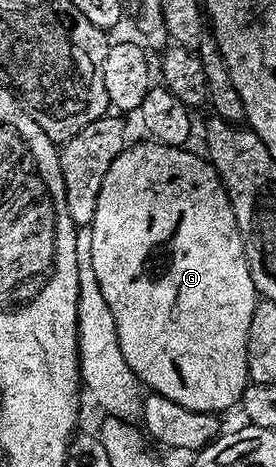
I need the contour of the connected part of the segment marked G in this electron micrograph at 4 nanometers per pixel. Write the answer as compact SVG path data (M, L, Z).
M146 145L135 146L132 150L131 147L123 149L117 156L117 160L113 160L109 172L105 172L101 192L97 196L97 212L90 224L93 232L91 249L93 276L97 276L97 284L101 288L101 296L105 296L105 304L109 304L109 312L113 312L113 324L117 326L121 356L125 356L125 364L129 364L131 371L139 377L140 383L148 391L173 400L173 404L181 404L181 408L189 408L193 412L219 414L229 409L234 402L236 405L243 397L243 390L249 385L247 337L249 320L253 316L253 308L257 301L253 276L245 260L245 248L241 240L241 232L237 228L237 220L233 216L231 201L223 190L223 181L215 171L215 167L206 157L198 158L197 155L190 154L190 149L187 148Z

